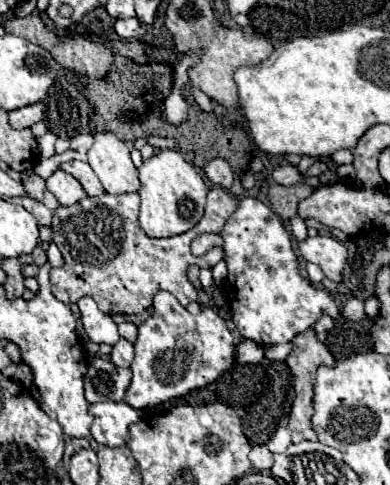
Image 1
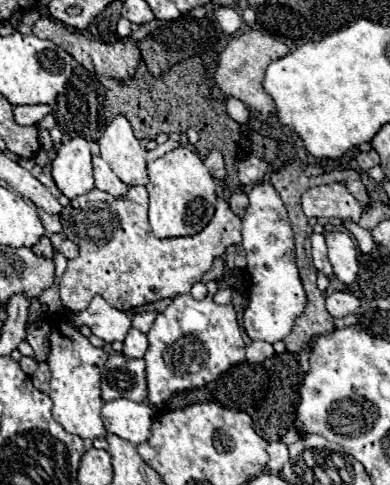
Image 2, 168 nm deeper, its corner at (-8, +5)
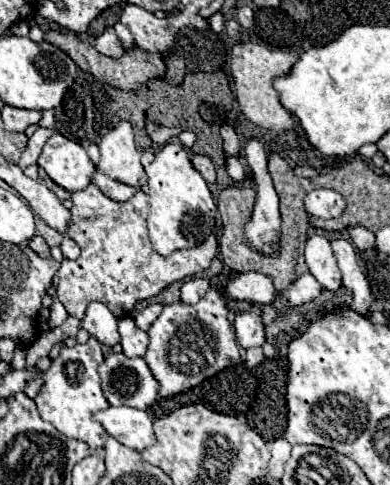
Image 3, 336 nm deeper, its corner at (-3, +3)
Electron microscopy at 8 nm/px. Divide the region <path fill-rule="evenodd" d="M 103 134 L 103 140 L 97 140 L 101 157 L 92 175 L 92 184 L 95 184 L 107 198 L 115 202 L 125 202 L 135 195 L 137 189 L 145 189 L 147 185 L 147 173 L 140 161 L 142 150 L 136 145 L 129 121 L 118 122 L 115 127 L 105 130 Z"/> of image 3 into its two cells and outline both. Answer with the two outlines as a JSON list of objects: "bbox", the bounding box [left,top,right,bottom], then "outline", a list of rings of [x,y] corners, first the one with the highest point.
[{"bbox":[96,120,148,189],"outline":[[[122,120],[103,134],[103,140],[97,140],[101,153],[99,163],[96,164],[98,170],[112,180],[145,189],[148,178],[140,161],[142,150],[136,145],[129,121]]]},{"bbox":[92,169,137,202],"outline":[[[95,169],[92,175],[92,184],[95,184],[107,198],[115,200],[115,202],[125,202],[129,200],[137,192],[137,188],[123,184],[123,182],[117,182],[112,180],[109,176],[106,176],[101,170]]]}]

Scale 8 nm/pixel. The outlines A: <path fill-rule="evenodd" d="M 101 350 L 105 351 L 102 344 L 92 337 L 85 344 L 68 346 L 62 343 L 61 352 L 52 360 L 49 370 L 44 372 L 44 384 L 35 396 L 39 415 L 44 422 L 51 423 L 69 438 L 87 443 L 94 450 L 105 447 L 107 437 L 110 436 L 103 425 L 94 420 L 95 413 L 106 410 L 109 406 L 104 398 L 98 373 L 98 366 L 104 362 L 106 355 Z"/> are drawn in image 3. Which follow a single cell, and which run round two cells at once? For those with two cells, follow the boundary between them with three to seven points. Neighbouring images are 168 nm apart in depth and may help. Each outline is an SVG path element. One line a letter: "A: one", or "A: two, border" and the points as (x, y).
A: one

